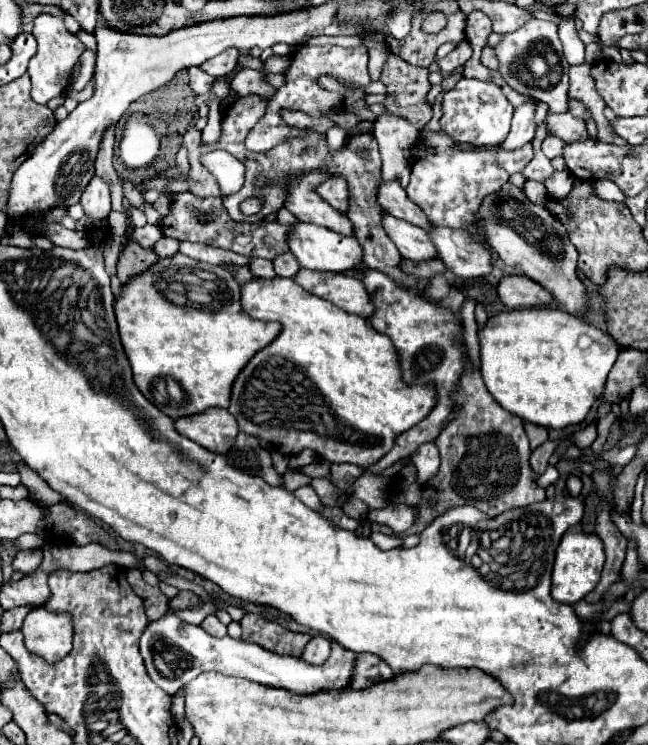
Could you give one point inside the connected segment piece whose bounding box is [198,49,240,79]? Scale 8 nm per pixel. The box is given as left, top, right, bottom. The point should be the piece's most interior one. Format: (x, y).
(226, 62)

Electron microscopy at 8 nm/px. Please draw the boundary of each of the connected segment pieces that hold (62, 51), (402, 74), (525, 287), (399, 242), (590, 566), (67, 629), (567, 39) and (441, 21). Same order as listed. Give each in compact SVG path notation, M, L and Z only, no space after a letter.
M42 13L34 19L34 37L38 41L38 51L30 61L30 79L32 79L32 99L36 103L48 103L52 97L64 95L70 79L70 71L76 65L78 57L84 53L84 45L78 37L66 31L62 17Z
M388 53L388 59L384 63L380 81L386 85L386 99L384 99L384 109L390 115L398 115L406 121L410 121L418 131L424 129L424 125L432 119L432 107L426 99L428 91L430 91L430 81L428 81L428 69L424 67L412 67L406 61L400 61L400 57Z
M508 275L498 285L500 301L508 309L524 309L524 307L544 307L552 303L552 293L546 291L536 281L530 281L524 275Z
M384 213L384 229L388 237L396 243L400 255L410 261L430 261L438 257L436 247L430 241L430 235L414 225L408 225L406 221L400 221L388 213Z
M566 531L556 549L556 561L554 561L554 573L552 573L552 597L558 603L566 603L566 605L580 601L598 585L602 567L604 567L602 539L594 533Z
M44 607L32 609L22 625L26 647L48 663L64 659L72 649L74 623L70 613L52 613Z
M562 19L558 25L560 29L560 41L564 45L564 57L568 65L582 65L584 63L584 43L580 41L574 21L572 19Z
M434 11L434 13L428 13L426 19L422 21L422 27L424 27L422 31L426 31L426 33L438 33L438 31L444 29L444 25L446 25L446 17L442 13Z

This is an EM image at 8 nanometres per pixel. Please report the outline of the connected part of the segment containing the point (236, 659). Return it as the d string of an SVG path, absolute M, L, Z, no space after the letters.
M164 615L162 619L152 621L146 627L146 631L140 637L140 653L144 657L144 665L150 679L158 687L167 690L170 696L176 695L186 683L190 683L204 671L218 671L232 677L244 677L266 687L286 689L298 695L344 691L350 689L350 683L354 679L354 665L356 665L356 653L344 649L338 643L332 643L332 653L322 665L310 665L300 657L276 655L262 649L256 643L246 643L242 639L232 639L228 635L222 639L212 637L202 627L182 625L182 621L172 615Z

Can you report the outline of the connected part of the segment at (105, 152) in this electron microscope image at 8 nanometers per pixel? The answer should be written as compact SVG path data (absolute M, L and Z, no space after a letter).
M108 127L104 131L102 141L100 141L100 149L98 149L94 167L96 167L96 175L102 177L110 185L110 191L112 191L112 207L116 211L124 211L124 207L122 207L122 197L124 197L122 195L122 183L120 183L116 171L114 171L112 157L114 157L114 127Z

